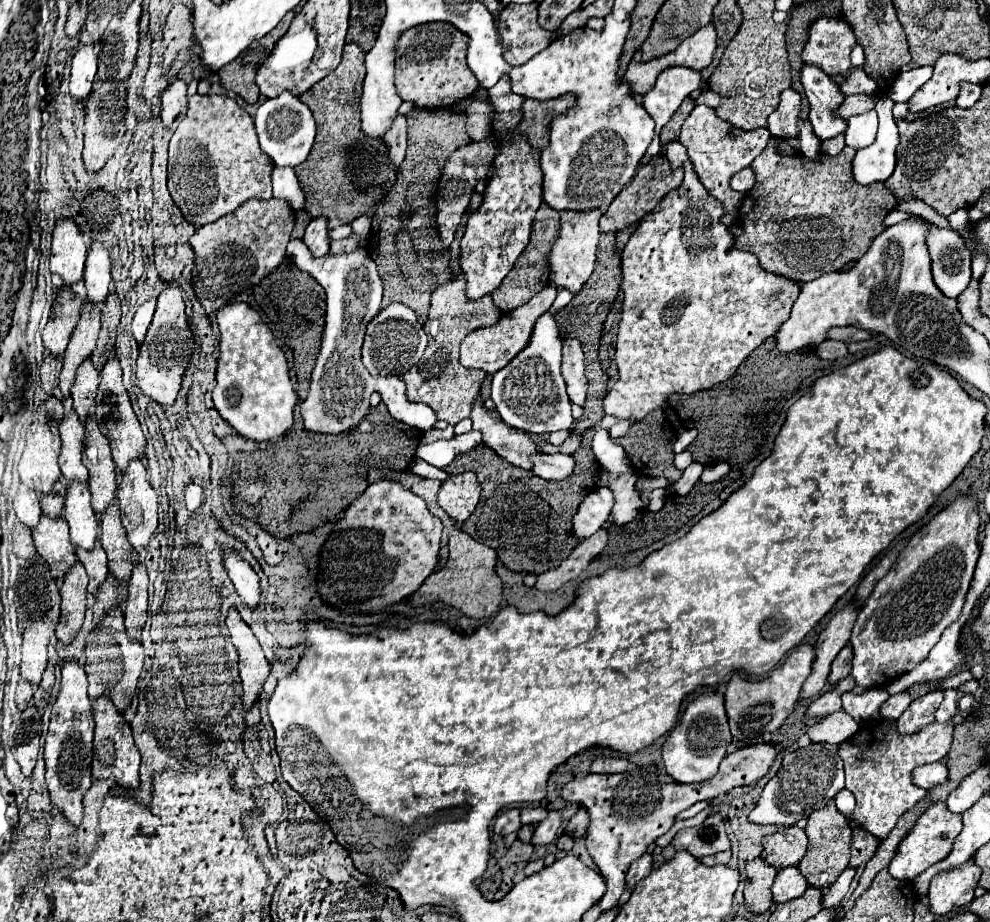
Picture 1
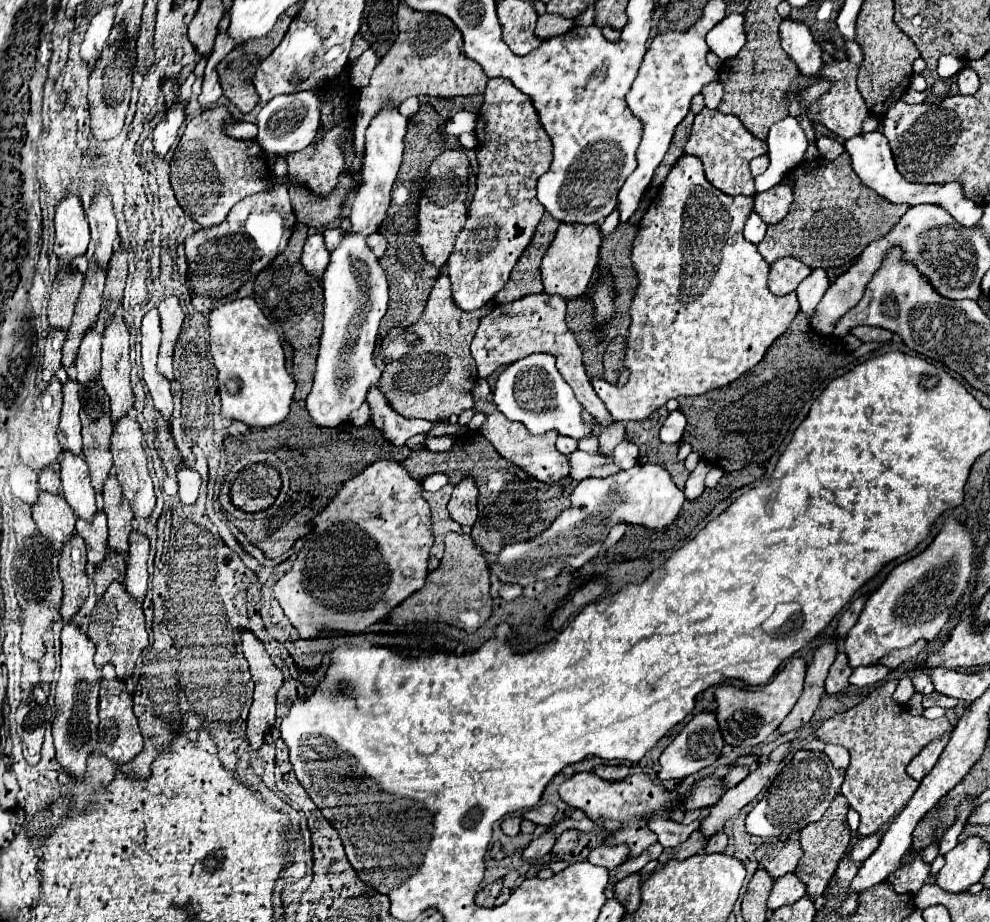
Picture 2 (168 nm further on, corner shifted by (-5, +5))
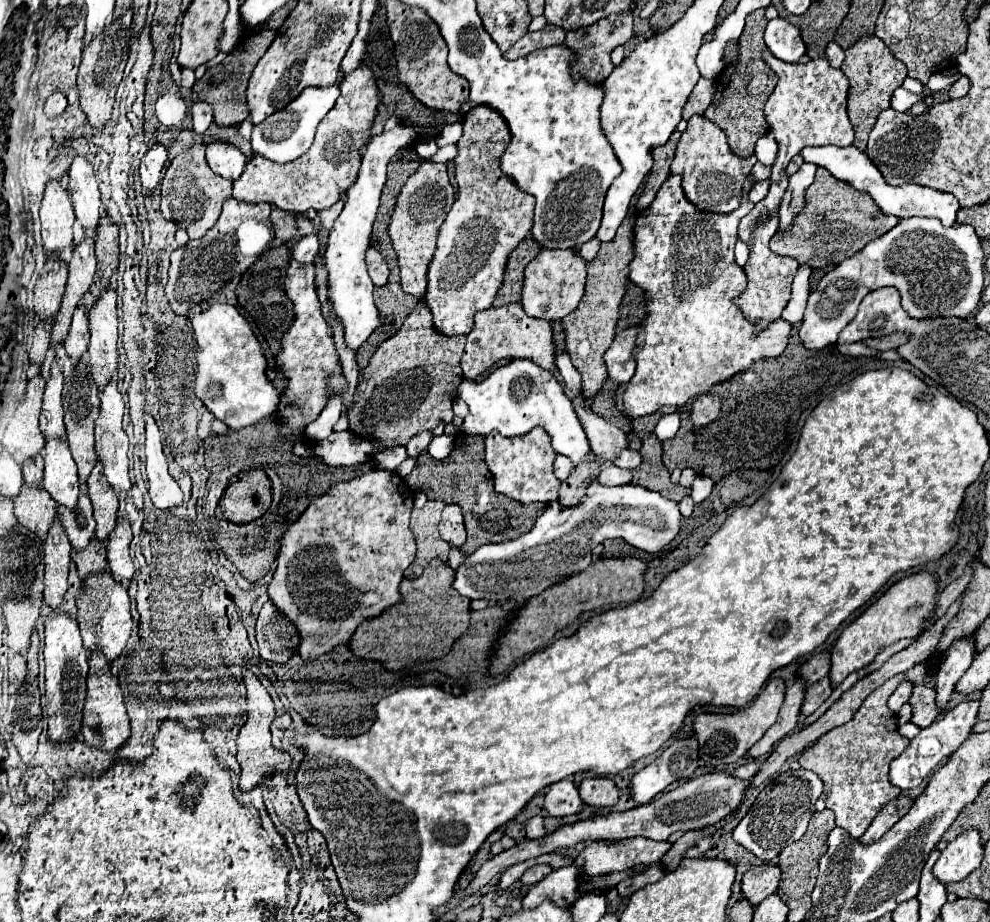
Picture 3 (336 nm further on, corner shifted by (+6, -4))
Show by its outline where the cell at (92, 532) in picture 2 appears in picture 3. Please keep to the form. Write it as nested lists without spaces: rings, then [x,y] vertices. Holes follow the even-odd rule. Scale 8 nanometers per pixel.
[[[81,492],[77,510],[73,510],[73,512],[63,508],[63,506],[59,506],[57,508],[57,518],[59,518],[61,526],[67,532],[71,546],[77,552],[85,550],[89,540],[93,538],[93,532],[95,532],[95,518],[93,518],[93,508],[91,508],[89,496]]]

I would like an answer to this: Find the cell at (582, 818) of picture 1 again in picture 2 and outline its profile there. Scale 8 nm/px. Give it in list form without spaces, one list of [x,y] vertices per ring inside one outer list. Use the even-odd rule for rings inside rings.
[[[566,831],[566,833],[556,841],[556,845],[552,847],[552,855],[562,857],[562,855],[572,853],[574,847],[576,847],[576,841],[578,841],[578,833],[576,833],[576,831]]]

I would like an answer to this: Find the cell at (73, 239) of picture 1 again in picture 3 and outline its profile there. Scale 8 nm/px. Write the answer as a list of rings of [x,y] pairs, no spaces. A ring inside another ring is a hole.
[[[57,180],[47,184],[39,214],[41,214],[41,228],[43,228],[41,230],[43,248],[47,254],[61,252],[63,248],[73,244],[75,212],[69,194],[61,188]]]

